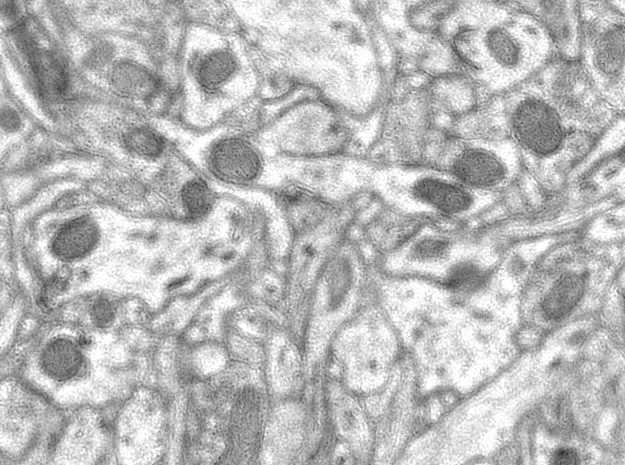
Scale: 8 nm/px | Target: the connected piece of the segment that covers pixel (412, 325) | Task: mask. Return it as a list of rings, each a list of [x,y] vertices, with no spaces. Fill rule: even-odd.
[[[354,220],[349,224],[346,229],[345,239],[356,245],[358,251],[362,257],[364,264],[368,268],[368,282],[370,281],[372,296],[374,294],[374,303],[384,312],[388,321],[396,331],[398,338],[400,339],[402,352],[408,353],[412,356],[415,362],[416,371],[417,371],[417,385],[421,390],[423,396],[426,398],[431,394],[443,390],[450,389],[456,392],[460,398],[467,398],[468,396],[474,394],[479,389],[481,389],[484,385],[493,380],[500,372],[510,366],[515,359],[520,355],[523,351],[515,341],[515,335],[519,331],[519,329],[524,325],[521,317],[521,301],[522,301],[522,293],[523,290],[529,281],[532,275],[532,268],[535,263],[540,260],[547,252],[549,252],[552,248],[559,244],[572,242],[580,238],[579,231],[569,231],[560,234],[540,236],[530,239],[518,240],[511,242],[508,244],[504,253],[501,257],[500,262],[496,266],[496,268],[485,278],[484,282],[475,290],[469,291],[461,289],[461,284],[440,284],[432,280],[428,280],[422,277],[417,276],[404,276],[404,277],[393,277],[384,273],[381,268],[382,255],[378,252],[378,250],[373,246],[369,240],[365,236],[365,228],[359,225]],[[515,260],[521,260],[523,263],[523,268],[520,272],[513,271],[513,262]]]

